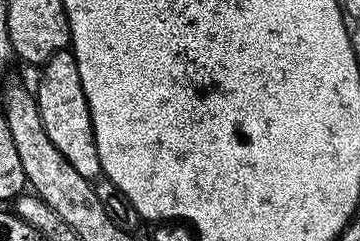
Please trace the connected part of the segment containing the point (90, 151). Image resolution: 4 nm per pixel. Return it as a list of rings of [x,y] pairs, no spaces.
[[[72,49],[60,50],[42,65],[34,94],[37,97],[40,120],[52,144],[63,153],[67,162],[85,179],[92,181],[102,175],[98,146],[93,142],[93,122],[89,105],[79,80],[77,61]]]

